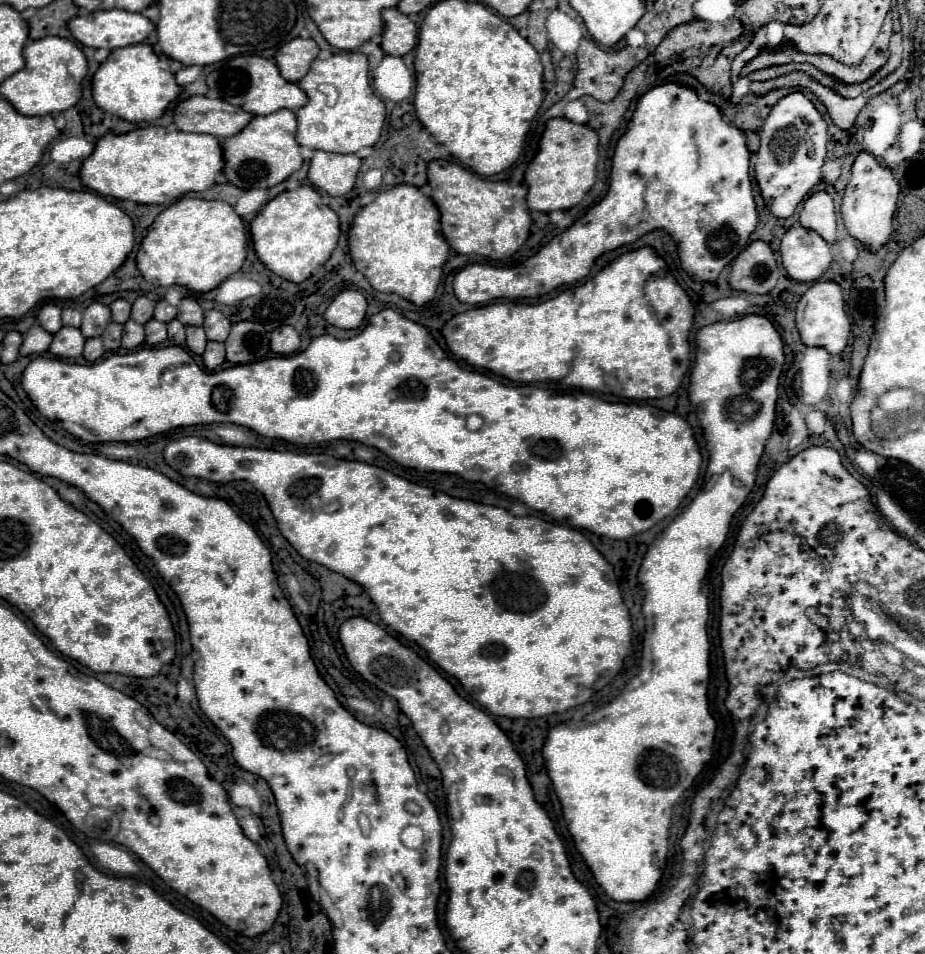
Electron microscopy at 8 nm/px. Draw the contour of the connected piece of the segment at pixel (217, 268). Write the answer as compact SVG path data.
M184 196L158 214L142 240L136 262L142 276L156 286L178 284L194 292L210 292L242 268L246 244L248 230L230 204Z

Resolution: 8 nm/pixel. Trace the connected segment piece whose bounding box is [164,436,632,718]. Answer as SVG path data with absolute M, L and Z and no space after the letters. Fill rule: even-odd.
M186 436L174 442L168 442L164 448L164 462L180 472L182 476L196 476L210 482L232 482L232 480L246 480L256 490L260 490L276 518L278 530L282 536L292 544L292 548L306 560L318 562L332 572L338 572L346 576L348 580L360 584L376 608L380 608L380 618L386 626L402 634L406 640L416 642L432 662L436 662L446 674L456 678L462 688L490 714L494 716L506 716L506 718L540 718L554 712L566 712L568 708L580 706L594 692L604 688L622 668L622 660L626 656L626 648L630 644L630 614L624 606L620 588L614 578L612 566L606 562L606 558L584 538L584 534L576 528L560 526L546 522L536 516L524 516L516 518L504 508L486 506L470 500L458 500L444 492L436 492L426 486L412 484L400 476L394 476L392 472L386 472L378 466L368 466L364 462L348 462L338 460L326 454L294 454L290 451L260 450L260 448L240 448L240 446L226 446L226 444L214 444L204 438ZM330 502L338 502L340 508L332 514L322 512L322 506L328 506Z

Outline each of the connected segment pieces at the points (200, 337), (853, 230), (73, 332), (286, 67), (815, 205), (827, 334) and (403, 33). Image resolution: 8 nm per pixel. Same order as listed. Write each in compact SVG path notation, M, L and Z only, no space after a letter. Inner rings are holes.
M188 326L186 328L186 346L194 354L202 354L206 344L208 344L208 340L206 340L206 334L204 334L202 328L196 328L196 326Z
M860 152L860 156L856 158L852 166L850 182L844 190L840 214L848 234L856 238L858 242L862 242L872 252L880 250L892 236L892 218L896 212L898 192L900 192L900 186L894 174L886 166L882 166L872 154Z
M64 326L62 330L58 330L58 334L54 334L50 352L58 358L76 358L82 354L84 342L86 342L86 338L82 336L82 332L78 328Z
M294 38L292 42L284 44L276 54L276 66L286 80L298 82L308 74L310 64L318 56L318 52L320 48L312 38Z
M822 190L814 192L800 212L800 226L814 230L828 244L836 242L836 208L832 198Z
M816 282L800 298L796 306L796 326L804 346L820 346L830 354L840 354L846 348L852 323L845 310L840 286L836 282Z
M398 8L382 10L384 34L382 34L382 50L390 56L404 56L418 44L418 28L416 24L402 14Z

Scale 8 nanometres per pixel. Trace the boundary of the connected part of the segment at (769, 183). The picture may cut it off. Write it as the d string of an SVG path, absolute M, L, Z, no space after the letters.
M788 94L772 108L762 128L760 150L754 164L754 178L774 218L790 218L796 206L820 182L820 168L826 158L826 142L826 120L818 114L814 104L804 94Z

